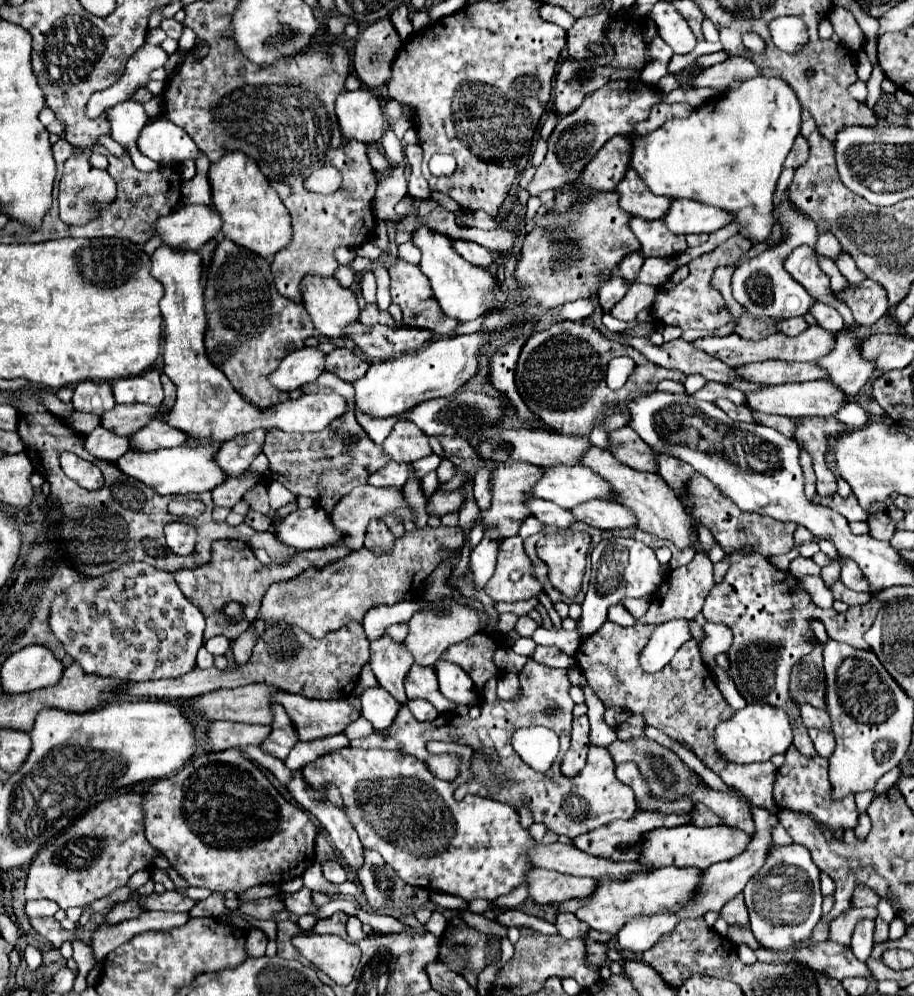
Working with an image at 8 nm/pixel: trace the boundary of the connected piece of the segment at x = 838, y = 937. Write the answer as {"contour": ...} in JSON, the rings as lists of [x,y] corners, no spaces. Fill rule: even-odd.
{"contour":[[[877,907],[851,909],[847,915],[837,917],[837,919],[831,923],[831,939],[833,939],[833,941],[839,941],[841,945],[849,945],[849,941],[851,941],[851,933],[853,933],[853,925],[855,925],[859,919],[863,919],[863,917],[875,919],[877,915],[879,915]]]}

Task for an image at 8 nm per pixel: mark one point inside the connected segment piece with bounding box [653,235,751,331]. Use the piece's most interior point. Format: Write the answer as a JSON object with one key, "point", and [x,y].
{"point":[694,303]}

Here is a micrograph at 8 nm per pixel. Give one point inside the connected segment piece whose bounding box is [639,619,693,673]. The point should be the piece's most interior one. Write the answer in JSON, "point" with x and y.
{"point":[668,637]}

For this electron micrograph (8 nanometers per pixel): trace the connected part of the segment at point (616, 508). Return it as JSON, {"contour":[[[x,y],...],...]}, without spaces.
{"contour":[[[589,501],[587,505],[579,505],[579,509],[573,509],[575,517],[591,527],[597,529],[629,529],[637,525],[635,513],[631,509],[625,509],[619,503],[611,501]]]}

